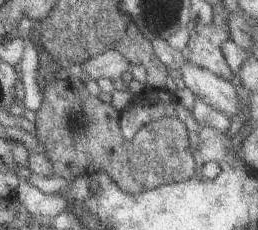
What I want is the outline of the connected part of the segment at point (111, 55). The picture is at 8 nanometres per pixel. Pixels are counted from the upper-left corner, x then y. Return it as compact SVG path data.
M107 50L100 53L83 64L83 73L87 78L92 78L97 81L98 79L110 79L113 81L121 78L122 74L129 70L129 62L114 50Z

